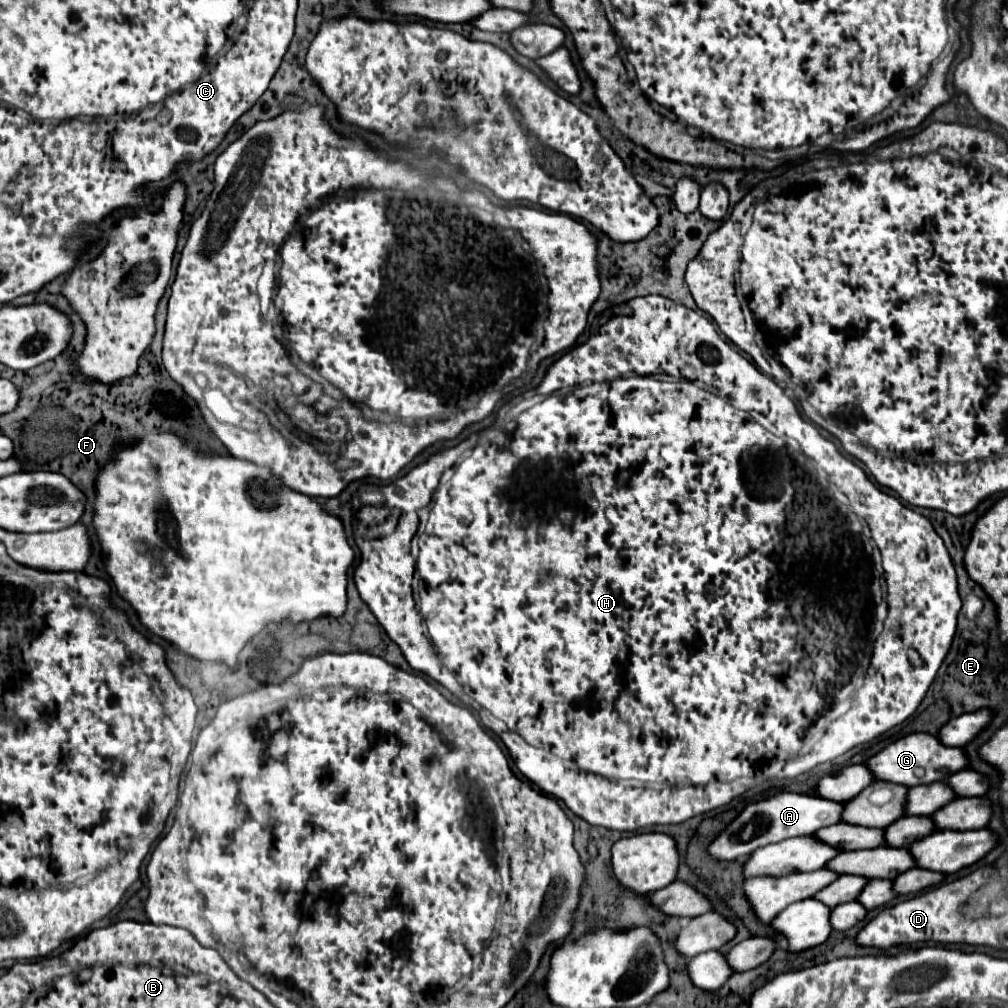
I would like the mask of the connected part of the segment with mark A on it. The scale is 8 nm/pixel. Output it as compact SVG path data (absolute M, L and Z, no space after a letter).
M780 793L764 801L746 805L744 811L708 845L708 855L714 861L736 861L736 859L742 861L752 851L768 843L778 843L790 837L812 835L822 827L840 823L840 813L842 813L842 803L820 797L798 795L798 793Z

